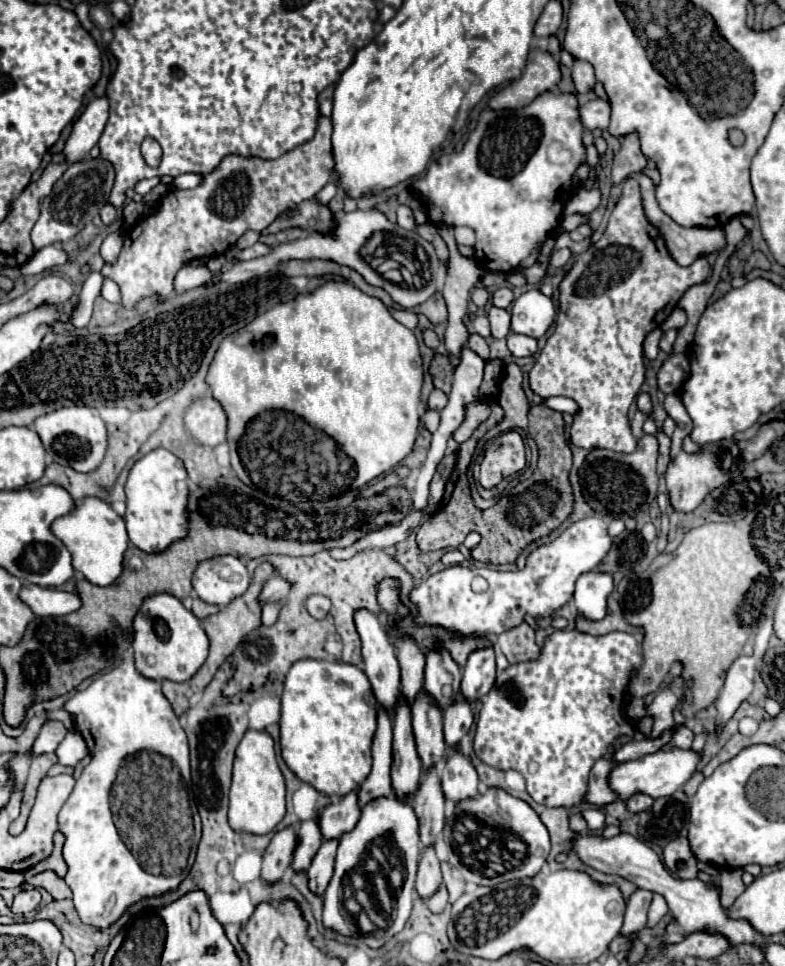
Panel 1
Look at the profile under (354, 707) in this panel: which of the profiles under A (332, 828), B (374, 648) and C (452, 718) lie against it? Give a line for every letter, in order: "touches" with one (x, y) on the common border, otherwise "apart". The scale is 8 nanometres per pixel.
A: touches (345, 794)
B: touches (371, 687)
C: apart

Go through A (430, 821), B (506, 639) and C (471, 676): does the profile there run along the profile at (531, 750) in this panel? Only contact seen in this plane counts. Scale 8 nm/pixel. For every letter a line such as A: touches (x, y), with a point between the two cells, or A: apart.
A: apart
B: touches (529, 660)
C: touches (492, 686)

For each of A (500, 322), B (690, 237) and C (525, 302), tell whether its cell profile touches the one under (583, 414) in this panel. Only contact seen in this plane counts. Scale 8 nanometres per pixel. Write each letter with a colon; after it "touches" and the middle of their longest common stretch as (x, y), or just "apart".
A: apart
B: touches (650, 222)
C: touches (553, 325)

